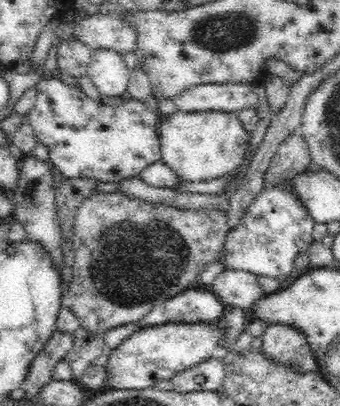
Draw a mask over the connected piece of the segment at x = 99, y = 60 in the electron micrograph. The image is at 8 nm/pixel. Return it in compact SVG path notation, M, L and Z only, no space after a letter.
M111 49L93 50L87 75L91 78L100 95L121 96L127 89L130 70L121 54Z

